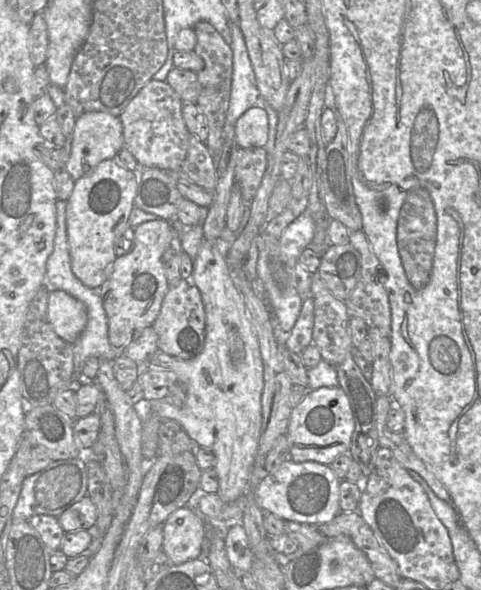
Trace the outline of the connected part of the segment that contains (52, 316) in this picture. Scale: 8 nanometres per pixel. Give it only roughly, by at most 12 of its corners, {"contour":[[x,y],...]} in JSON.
{"contour":[[50,289],[47,319],[74,344],[87,324],[82,302]]}

